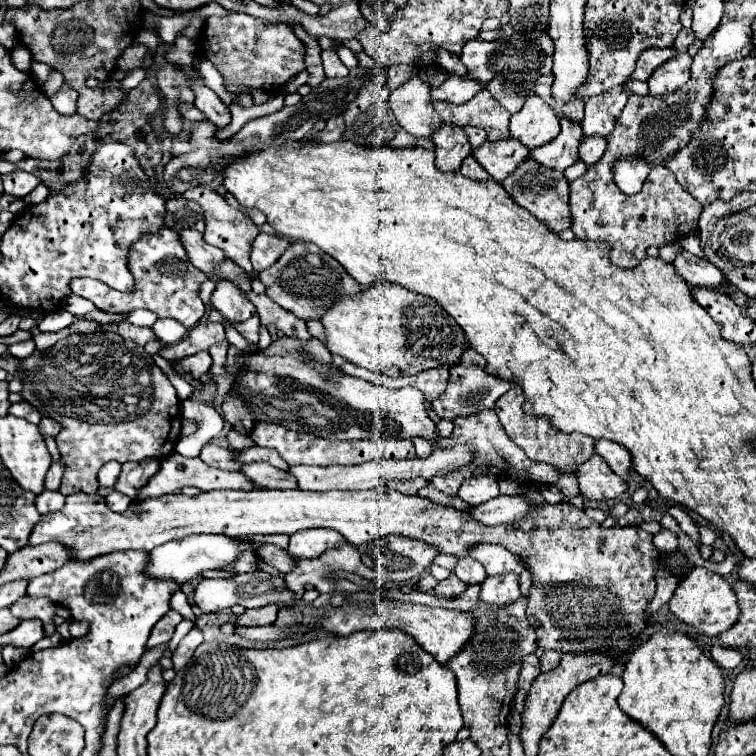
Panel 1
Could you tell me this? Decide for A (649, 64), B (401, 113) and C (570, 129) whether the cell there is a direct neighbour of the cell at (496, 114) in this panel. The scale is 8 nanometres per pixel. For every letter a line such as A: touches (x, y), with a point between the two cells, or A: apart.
A: apart
B: touches (437, 113)
C: apart

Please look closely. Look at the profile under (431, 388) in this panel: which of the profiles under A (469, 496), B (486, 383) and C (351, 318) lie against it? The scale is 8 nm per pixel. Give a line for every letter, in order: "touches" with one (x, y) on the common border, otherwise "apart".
A: apart
B: touches (441, 394)
C: touches (419, 373)

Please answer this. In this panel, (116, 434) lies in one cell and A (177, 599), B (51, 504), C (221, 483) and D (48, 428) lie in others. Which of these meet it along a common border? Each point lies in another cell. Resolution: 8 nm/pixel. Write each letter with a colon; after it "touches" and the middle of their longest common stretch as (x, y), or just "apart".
A: apart
B: touches (61, 492)
C: touches (167, 456)
D: touches (55, 421)

